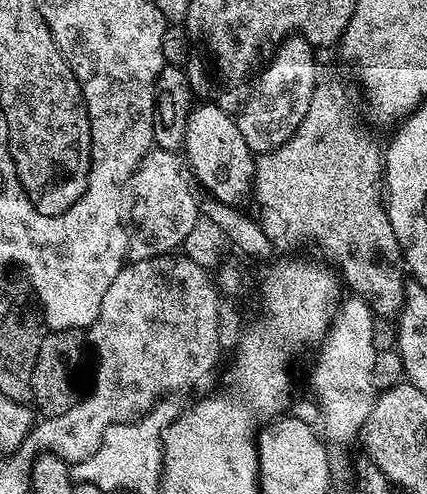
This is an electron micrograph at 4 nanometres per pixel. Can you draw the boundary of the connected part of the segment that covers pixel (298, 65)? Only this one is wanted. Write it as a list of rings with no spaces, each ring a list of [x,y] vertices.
[[[297,35],[288,37],[285,41],[277,42],[275,49],[278,50],[274,58],[261,66],[262,74],[260,69],[253,82],[252,92],[236,117],[240,135],[244,135],[244,143],[248,143],[250,152],[255,155],[276,151],[276,147],[292,139],[296,127],[300,127],[300,123],[304,123],[304,115],[308,115],[312,91],[320,80],[318,61],[314,58],[315,46],[304,38]]]

